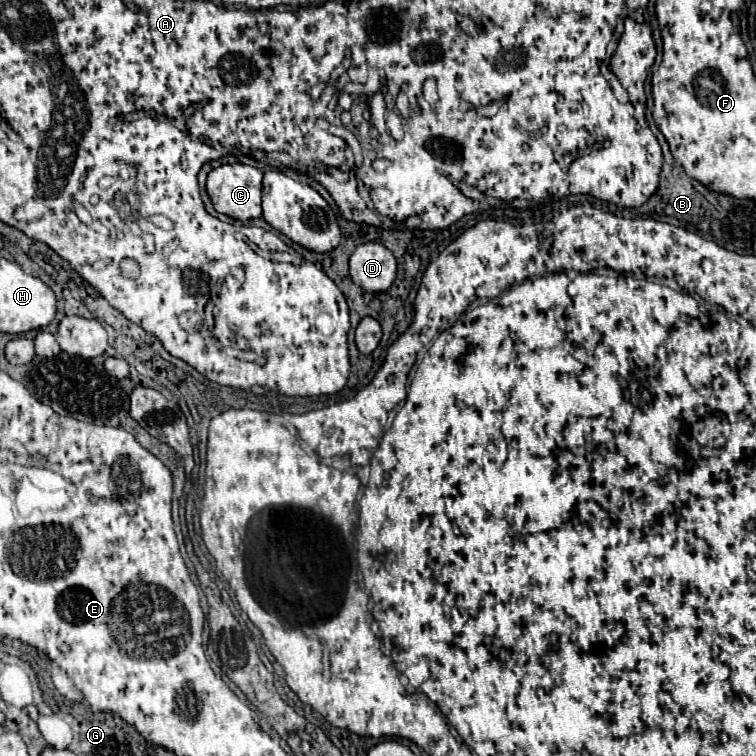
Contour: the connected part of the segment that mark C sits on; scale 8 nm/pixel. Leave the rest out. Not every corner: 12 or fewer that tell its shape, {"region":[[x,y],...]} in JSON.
{"region":[[243,163],[207,175],[217,213],[261,217],[263,171]]}

